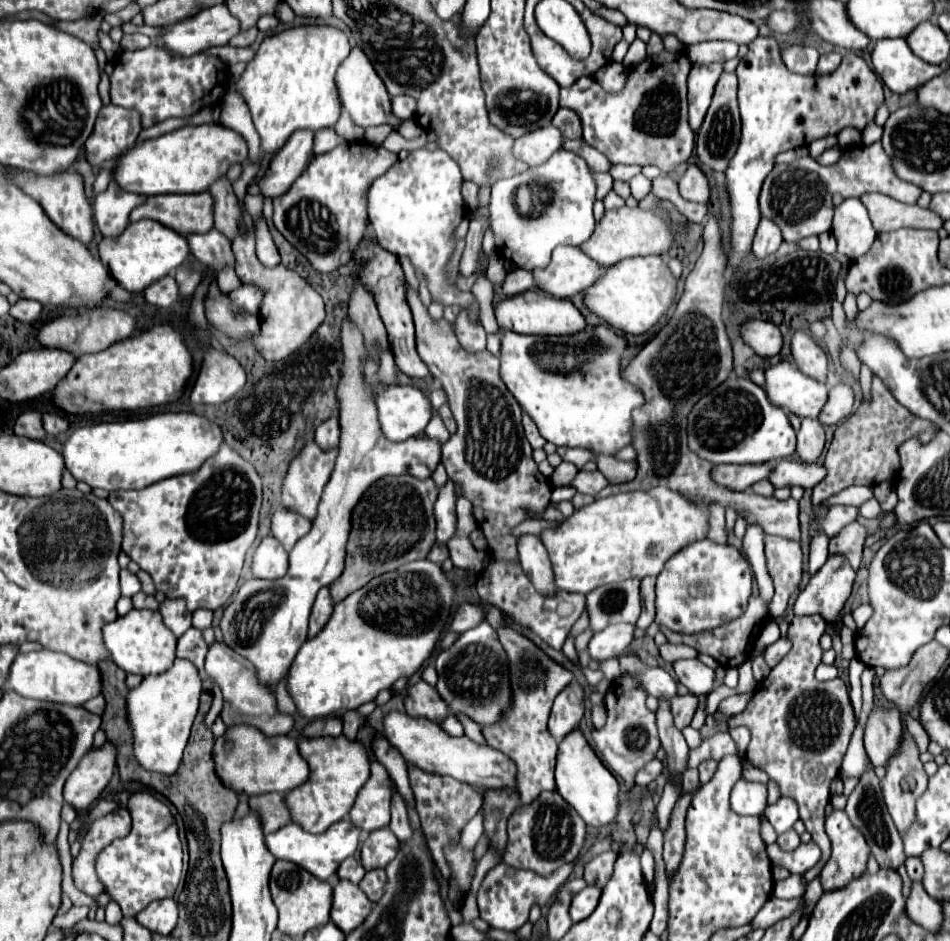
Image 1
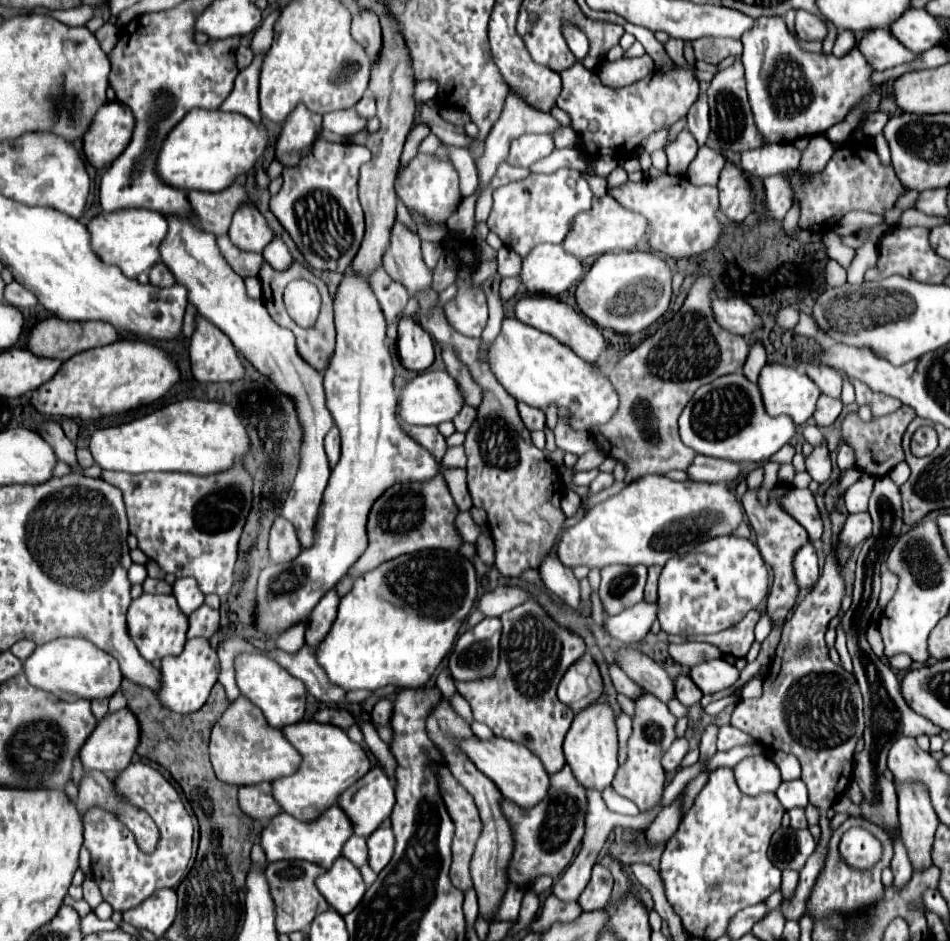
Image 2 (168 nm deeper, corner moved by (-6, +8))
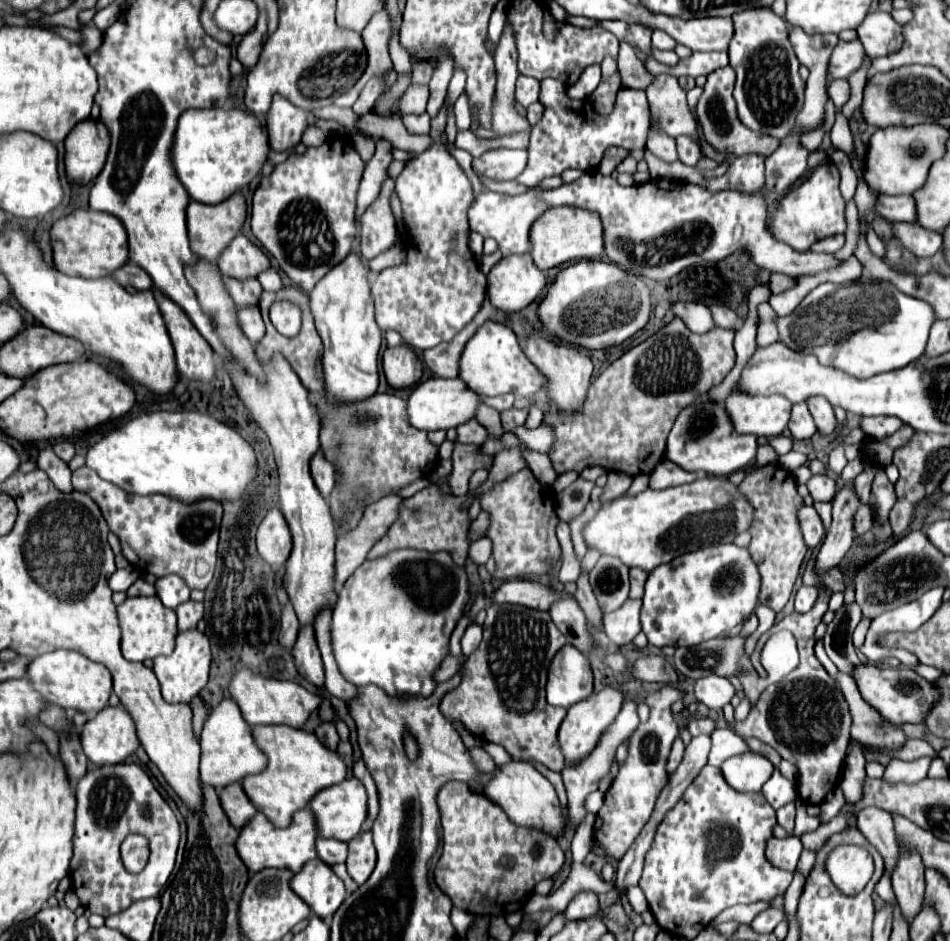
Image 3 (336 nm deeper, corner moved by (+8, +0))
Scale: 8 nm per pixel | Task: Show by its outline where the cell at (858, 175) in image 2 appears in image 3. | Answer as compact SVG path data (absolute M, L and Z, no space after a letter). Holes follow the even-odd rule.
M827 162L813 170L801 186L791 190L771 212L771 234L795 250L809 250L809 246L827 236L845 234L845 202L839 192L839 170Z

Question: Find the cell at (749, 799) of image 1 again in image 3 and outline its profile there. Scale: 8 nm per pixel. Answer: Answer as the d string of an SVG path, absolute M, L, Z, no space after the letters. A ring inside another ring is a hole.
M745 752L725 760L721 766L725 780L739 792L759 792L773 774L773 764L755 752Z

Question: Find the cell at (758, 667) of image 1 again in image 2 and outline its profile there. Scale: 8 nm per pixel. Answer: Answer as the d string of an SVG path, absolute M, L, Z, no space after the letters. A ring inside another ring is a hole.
M809 542L795 552L793 574L795 574L795 582L799 588L811 588L815 584L815 580L819 578L817 554Z

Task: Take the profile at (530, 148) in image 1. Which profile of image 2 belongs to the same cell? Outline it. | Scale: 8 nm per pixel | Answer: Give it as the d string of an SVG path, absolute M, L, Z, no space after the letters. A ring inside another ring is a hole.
M523 134L511 144L509 152L509 164L527 168L535 160L549 156L555 150L555 142L549 134Z

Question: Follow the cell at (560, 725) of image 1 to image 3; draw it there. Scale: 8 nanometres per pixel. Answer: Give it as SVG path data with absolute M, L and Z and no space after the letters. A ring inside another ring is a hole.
M565 644L551 660L547 678L547 702L569 708L593 692L593 672L585 654Z

